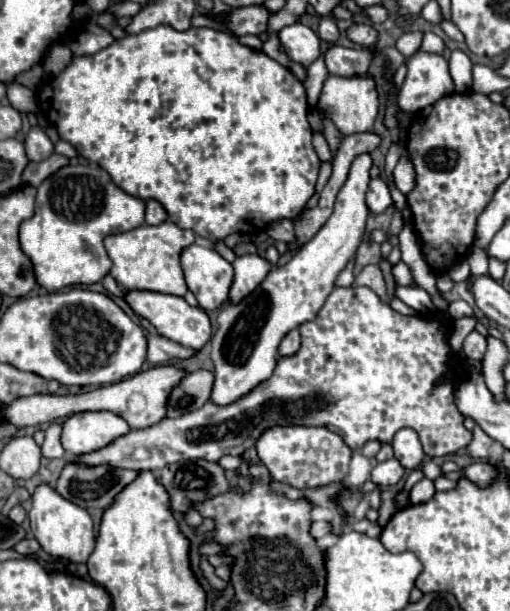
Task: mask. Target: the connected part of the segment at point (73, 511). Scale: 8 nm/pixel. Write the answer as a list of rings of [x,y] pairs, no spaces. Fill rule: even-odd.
[[[39,485],[31,497],[33,507],[29,511],[31,531],[35,539],[39,541],[41,549],[49,553],[55,559],[63,559],[69,563],[85,563],[95,547],[95,533],[93,533],[93,521],[89,513],[71,501],[63,499],[53,487]]]

